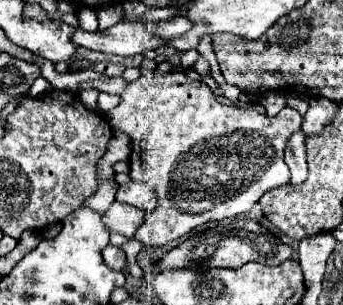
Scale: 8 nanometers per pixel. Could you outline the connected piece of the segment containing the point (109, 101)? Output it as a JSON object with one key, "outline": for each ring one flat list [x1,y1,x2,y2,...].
{"outline":[[101,93,99,95,99,99,97,99,97,109,101,111,101,113,109,113,115,105,119,103,119,99,117,99,117,95,109,95,109,93]]}

